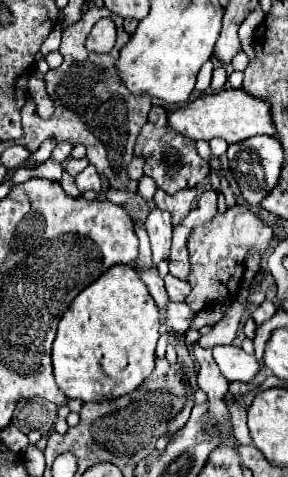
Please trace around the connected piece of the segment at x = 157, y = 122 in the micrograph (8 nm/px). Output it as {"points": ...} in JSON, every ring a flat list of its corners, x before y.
{"points":[[153,106,151,112,149,112,149,120,145,122,145,126,141,128,141,134,137,138,135,154,147,156,145,174,155,180,157,188,165,190,167,194,175,194,179,190,195,188,197,184,201,184,209,174,209,164,197,154,195,140,189,140,187,136,173,132,173,130,167,130,167,128,169,126,167,126,165,108]]}

